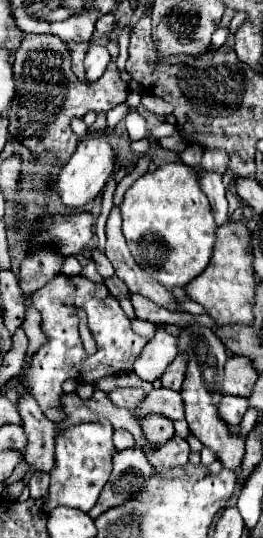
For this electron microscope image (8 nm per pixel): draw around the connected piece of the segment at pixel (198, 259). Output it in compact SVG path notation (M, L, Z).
M174 161L152 173L144 173L124 193L120 215L122 233L132 257L166 289L184 287L206 269L218 227L212 221L208 199L204 197L198 173L192 171L192 167Z

